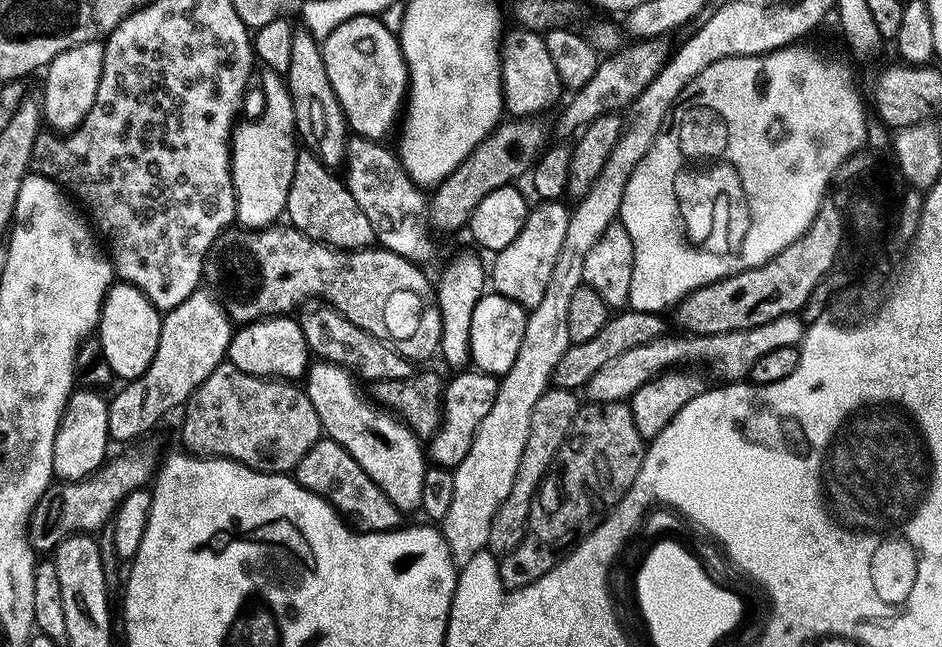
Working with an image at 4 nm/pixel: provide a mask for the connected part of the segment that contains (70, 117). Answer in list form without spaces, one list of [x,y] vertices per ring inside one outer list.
[[[91,40],[85,44],[74,46],[70,50],[62,50],[58,58],[48,63],[44,76],[44,100],[42,99],[42,118],[49,129],[60,134],[73,132],[86,118],[90,106],[94,106],[98,94],[98,82],[102,78],[102,66],[104,65],[104,45],[100,40]]]

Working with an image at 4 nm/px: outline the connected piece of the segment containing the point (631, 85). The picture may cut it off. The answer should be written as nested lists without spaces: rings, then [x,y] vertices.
[[[641,39],[633,43],[634,46],[609,55],[601,59],[600,65],[596,67],[594,78],[586,82],[581,88],[575,89],[571,93],[572,101],[564,108],[564,113],[560,116],[560,121],[556,124],[556,132],[560,138],[572,138],[581,130],[588,127],[598,118],[607,112],[619,113],[627,109],[632,101],[650,86],[652,79],[662,70],[662,66],[667,62],[670,55],[667,39]]]

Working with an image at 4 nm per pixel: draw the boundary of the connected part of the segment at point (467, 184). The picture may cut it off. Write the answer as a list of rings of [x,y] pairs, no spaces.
[[[512,118],[498,124],[495,131],[489,134],[446,179],[440,181],[433,191],[434,196],[431,195],[430,198],[430,216],[436,228],[438,226],[442,230],[463,229],[467,225],[469,217],[472,216],[474,206],[486,194],[500,189],[502,185],[515,183],[516,178],[523,173],[525,175],[534,166],[545,147],[544,130],[536,122],[538,121],[532,118]]]

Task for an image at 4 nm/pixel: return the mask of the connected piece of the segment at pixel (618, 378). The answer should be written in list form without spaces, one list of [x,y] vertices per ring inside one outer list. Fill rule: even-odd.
[[[793,314],[774,318],[774,322],[762,322],[762,326],[754,326],[750,330],[738,330],[713,336],[694,336],[691,334],[665,334],[654,342],[646,342],[644,346],[634,346],[634,350],[626,350],[606,366],[602,366],[586,385],[587,399],[591,403],[627,401],[638,390],[638,386],[646,386],[663,372],[684,366],[687,360],[701,360],[709,364],[714,371],[728,382],[740,382],[747,377],[749,370],[770,350],[778,350],[782,346],[797,346],[803,340],[806,325],[799,315]]]

